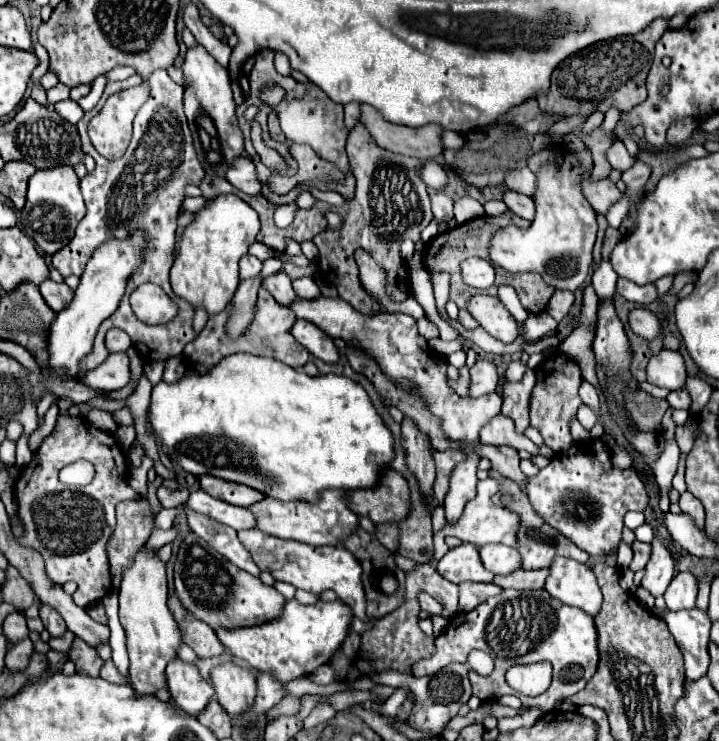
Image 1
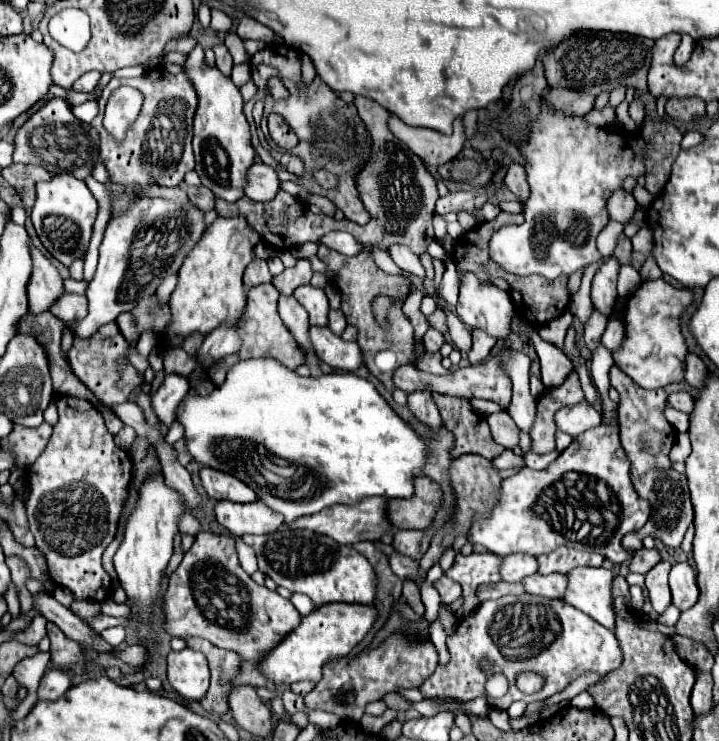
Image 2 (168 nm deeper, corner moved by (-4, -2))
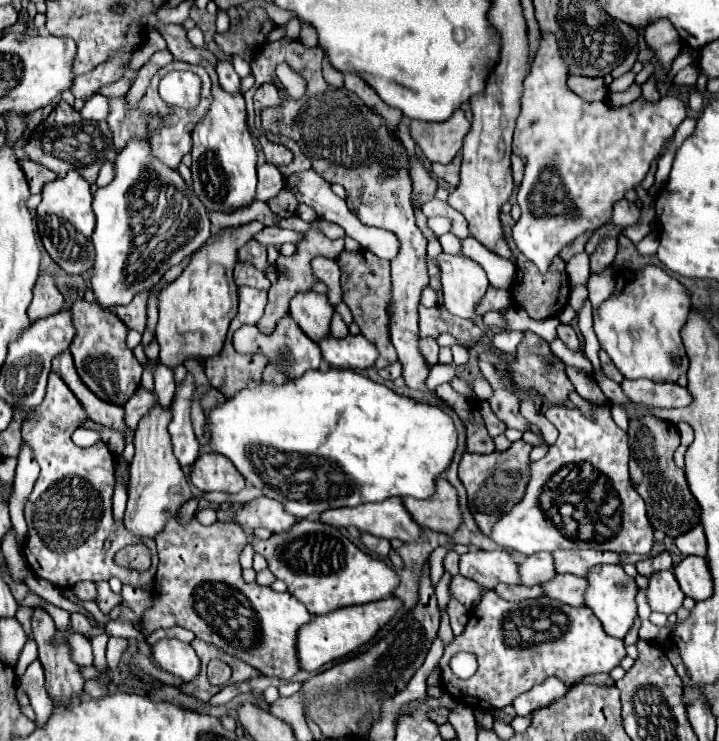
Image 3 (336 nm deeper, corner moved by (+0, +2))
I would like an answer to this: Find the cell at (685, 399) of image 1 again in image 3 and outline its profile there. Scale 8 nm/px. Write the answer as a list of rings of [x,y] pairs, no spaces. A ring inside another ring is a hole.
[[[624,379],[622,389],[634,403],[644,403],[652,407],[676,409],[676,407],[686,407],[688,403],[692,403],[688,389],[676,383],[656,383],[648,379],[636,379],[636,381]]]

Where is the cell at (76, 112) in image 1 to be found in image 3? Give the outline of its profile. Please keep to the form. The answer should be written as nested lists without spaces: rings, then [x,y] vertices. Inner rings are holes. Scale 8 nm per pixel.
[[[98,93],[92,95],[84,103],[84,107],[80,109],[80,115],[84,115],[84,119],[90,119],[90,121],[106,119],[106,115],[108,115],[108,101],[106,101],[106,97],[102,97]]]

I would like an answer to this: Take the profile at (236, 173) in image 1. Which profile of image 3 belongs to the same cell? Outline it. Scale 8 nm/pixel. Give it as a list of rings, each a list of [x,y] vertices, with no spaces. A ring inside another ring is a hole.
[[[264,163],[258,167],[258,189],[256,189],[258,201],[268,201],[276,197],[282,187],[284,187],[284,177],[278,171],[278,167],[270,163]]]

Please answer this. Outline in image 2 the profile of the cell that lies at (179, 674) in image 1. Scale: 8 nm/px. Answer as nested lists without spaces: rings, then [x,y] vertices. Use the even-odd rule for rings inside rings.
[[[194,649],[168,653],[168,681],[186,699],[198,701],[206,695],[210,683],[210,671],[206,657]]]

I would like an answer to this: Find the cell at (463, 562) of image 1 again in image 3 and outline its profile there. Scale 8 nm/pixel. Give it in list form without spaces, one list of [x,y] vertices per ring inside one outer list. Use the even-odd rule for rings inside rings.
[[[506,549],[468,551],[460,555],[460,575],[474,579],[484,589],[494,589],[496,583],[516,585],[516,561]]]

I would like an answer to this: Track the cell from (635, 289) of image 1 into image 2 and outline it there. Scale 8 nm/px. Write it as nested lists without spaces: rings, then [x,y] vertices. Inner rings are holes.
[[[664,279],[642,281],[628,297],[624,315],[624,339],[620,349],[612,351],[614,363],[640,387],[658,389],[684,379],[686,341],[680,331],[682,313],[694,303],[690,289],[676,289]]]

